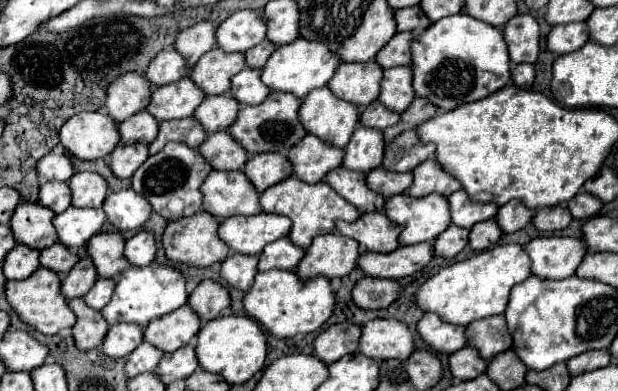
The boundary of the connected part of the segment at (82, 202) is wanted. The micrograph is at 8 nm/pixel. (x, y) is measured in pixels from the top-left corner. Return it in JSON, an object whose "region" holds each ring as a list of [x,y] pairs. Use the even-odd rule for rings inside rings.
{"region":[[[74,173],[68,187],[72,191],[74,207],[102,207],[102,201],[108,195],[106,181],[98,173]]]}

